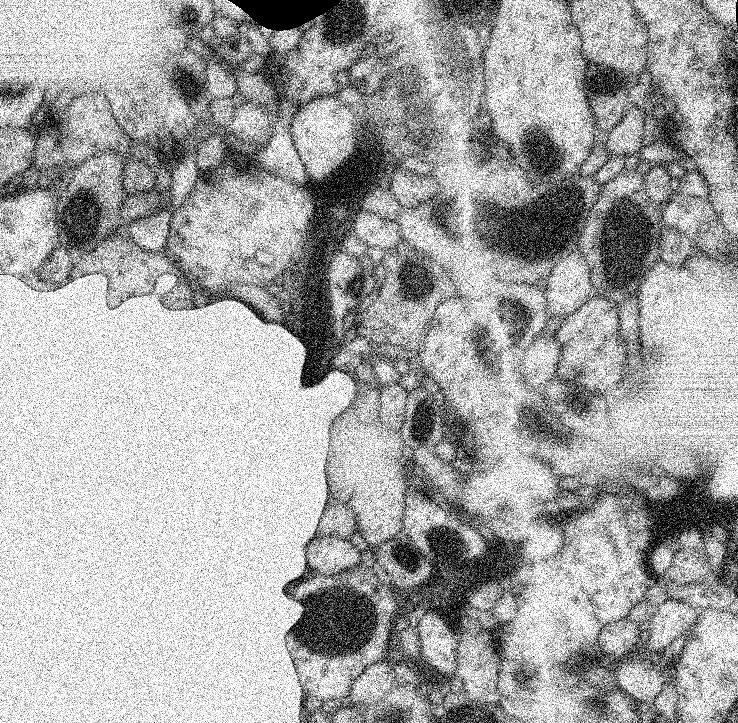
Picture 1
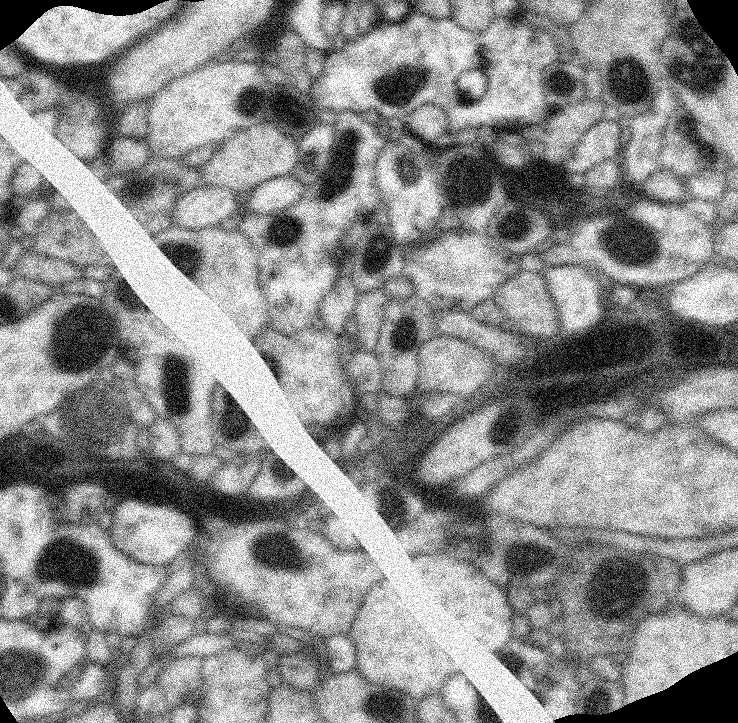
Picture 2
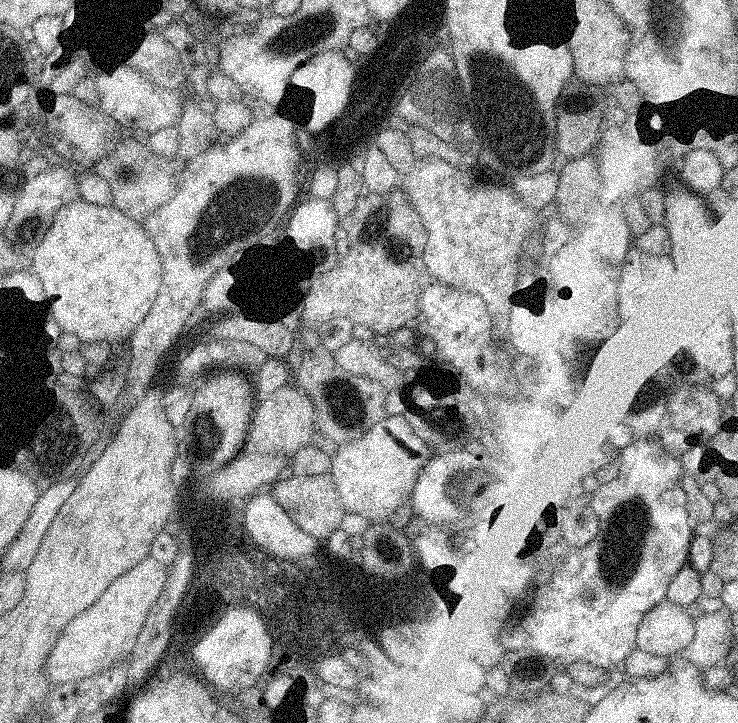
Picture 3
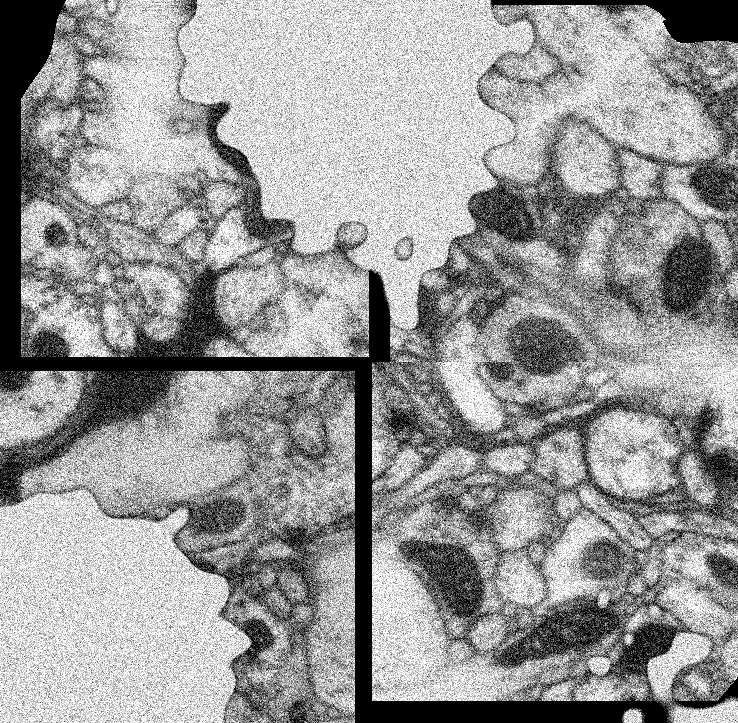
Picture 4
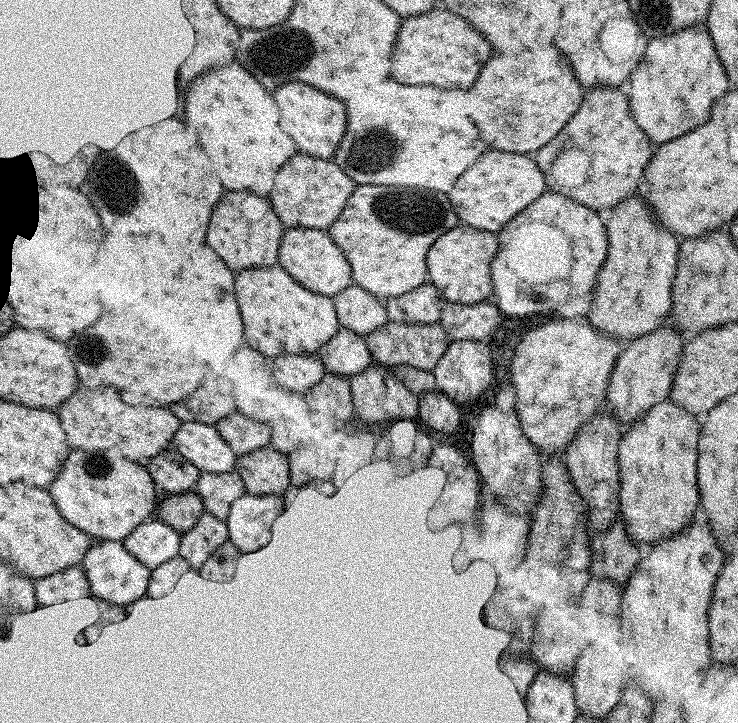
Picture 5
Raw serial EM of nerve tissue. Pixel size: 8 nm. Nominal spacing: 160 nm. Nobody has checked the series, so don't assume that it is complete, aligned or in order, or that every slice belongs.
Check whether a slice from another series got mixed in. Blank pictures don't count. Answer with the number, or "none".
5

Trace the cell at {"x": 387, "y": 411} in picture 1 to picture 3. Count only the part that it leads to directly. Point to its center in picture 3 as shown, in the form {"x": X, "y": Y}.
{"x": 360, "y": 358}

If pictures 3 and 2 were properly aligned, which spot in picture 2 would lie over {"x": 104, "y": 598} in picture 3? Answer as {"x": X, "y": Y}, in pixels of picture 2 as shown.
{"x": 724, "y": 436}

